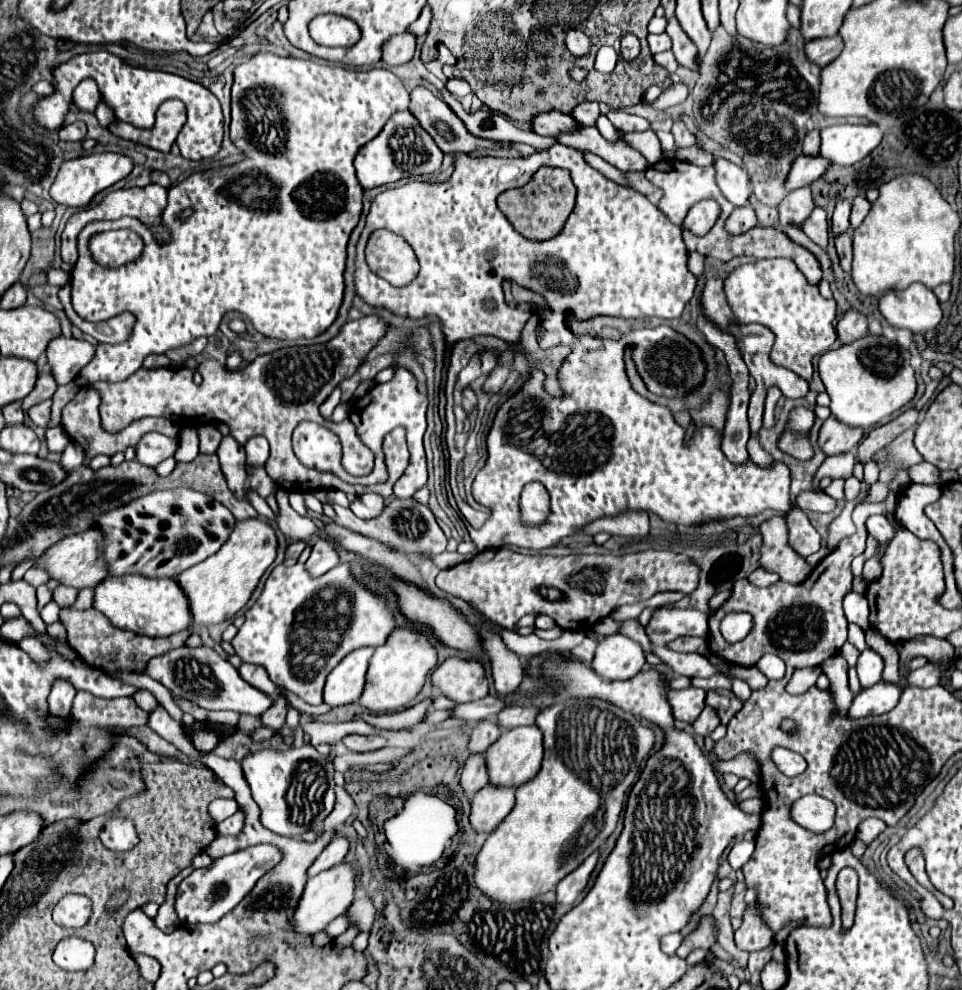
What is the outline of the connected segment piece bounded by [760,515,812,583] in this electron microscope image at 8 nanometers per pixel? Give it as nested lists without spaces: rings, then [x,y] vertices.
[[[774,515],[760,525],[762,557],[760,565],[780,575],[782,581],[802,583],[812,567],[788,545],[788,525],[784,515]]]

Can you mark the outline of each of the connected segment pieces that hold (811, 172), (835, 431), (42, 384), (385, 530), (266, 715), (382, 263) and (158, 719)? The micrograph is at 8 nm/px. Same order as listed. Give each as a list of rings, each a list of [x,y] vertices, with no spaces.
[[[800,155],[794,163],[792,163],[792,169],[790,169],[790,175],[786,179],[786,191],[794,191],[798,187],[804,187],[804,185],[810,185],[814,183],[816,179],[820,179],[826,169],[830,167],[830,161],[828,159],[822,159],[822,155]]]
[[[828,417],[820,429],[818,443],[826,455],[838,455],[856,447],[862,441],[862,437],[864,437],[862,427],[850,427],[834,417]]]
[[[40,373],[40,377],[38,377],[38,381],[36,381],[36,387],[34,387],[34,391],[24,399],[24,411],[28,411],[32,405],[36,405],[36,403],[40,403],[40,401],[46,401],[46,399],[50,399],[52,395],[54,395],[54,391],[56,391],[56,381],[54,381],[54,375],[52,373]]]
[[[394,499],[390,501],[384,511],[366,521],[366,519],[358,519],[350,509],[346,507],[340,507],[340,505],[332,505],[334,511],[336,511],[336,517],[332,519],[336,525],[342,525],[350,531],[356,531],[356,533],[362,533],[366,537],[372,537],[372,539],[378,539],[390,547],[396,547],[396,549],[402,549],[402,551],[418,551],[422,555],[426,553],[442,553],[446,549],[446,535],[442,533],[442,529],[438,527],[432,511],[418,503],[416,499]]]
[[[276,695],[274,707],[270,707],[262,713],[262,723],[278,733],[278,729],[282,729],[284,719],[286,719],[286,699],[282,695]]]
[[[384,229],[370,237],[366,261],[376,275],[394,287],[404,287],[418,275],[418,261],[410,245],[402,237]]]
[[[158,707],[156,711],[150,713],[150,719],[148,719],[148,727],[152,731],[156,731],[160,737],[164,737],[166,741],[174,743],[180,751],[184,751],[194,763],[196,767],[200,767],[200,757],[202,753],[198,753],[194,747],[192,747],[192,741],[188,735],[184,735],[184,731],[180,731],[180,723],[176,723],[164,707]]]

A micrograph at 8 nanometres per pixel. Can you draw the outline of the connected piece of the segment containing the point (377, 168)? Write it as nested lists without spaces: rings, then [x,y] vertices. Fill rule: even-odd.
[[[408,109],[394,113],[384,129],[368,141],[356,155],[354,167],[356,167],[356,177],[364,189],[380,187],[386,183],[396,183],[404,177],[414,177],[414,175],[430,175],[440,169],[444,153],[438,149],[434,139],[422,129],[418,119],[410,115]]]

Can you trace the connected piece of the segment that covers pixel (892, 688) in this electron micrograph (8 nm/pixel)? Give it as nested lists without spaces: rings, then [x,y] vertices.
[[[878,681],[876,685],[862,689],[858,695],[854,695],[854,701],[852,701],[848,715],[854,719],[860,719],[866,715],[888,713],[890,709],[896,707],[900,695],[902,695],[902,689],[898,683]]]

